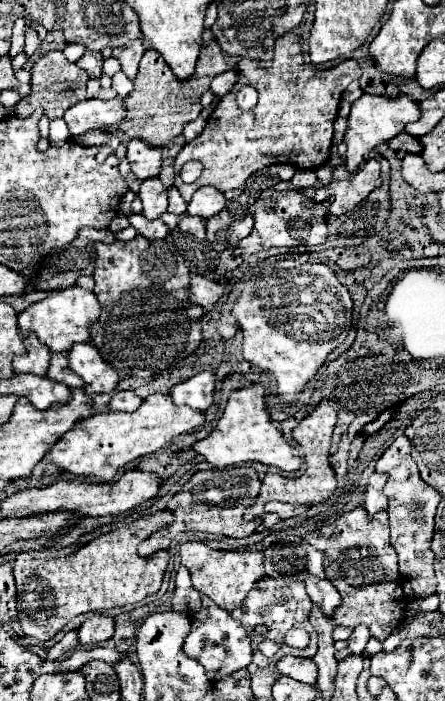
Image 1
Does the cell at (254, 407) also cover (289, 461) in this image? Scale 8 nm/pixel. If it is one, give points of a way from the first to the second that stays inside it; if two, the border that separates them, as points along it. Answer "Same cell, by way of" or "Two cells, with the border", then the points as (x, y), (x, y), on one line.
Same cell, by way of (250, 430), (275, 456)

